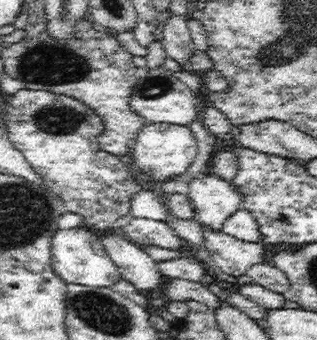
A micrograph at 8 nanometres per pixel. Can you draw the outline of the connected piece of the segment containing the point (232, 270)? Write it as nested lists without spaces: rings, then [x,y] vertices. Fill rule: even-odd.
[[[202,227],[204,236],[203,245],[214,262],[232,276],[238,277],[247,274],[255,264],[262,263],[264,249],[260,242],[246,242],[212,228]]]

